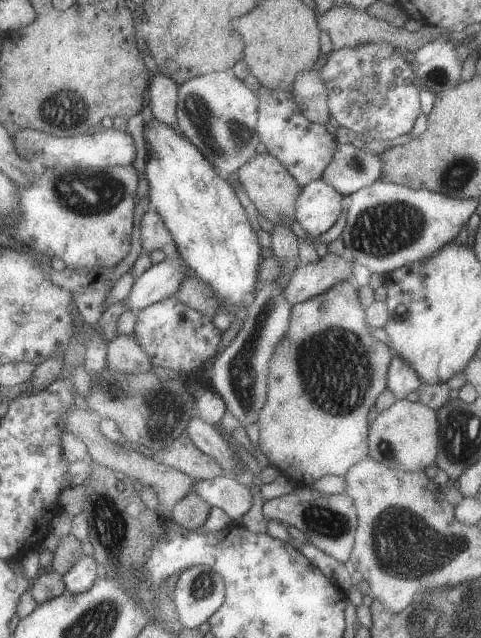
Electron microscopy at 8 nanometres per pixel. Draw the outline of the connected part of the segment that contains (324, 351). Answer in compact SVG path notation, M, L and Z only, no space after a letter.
M352 281L337 282L327 291L294 305L291 307L290 316L287 331L280 339L280 342L277 342L277 345L273 348L272 356L269 358L265 403L258 414L255 427L259 437L257 449L261 452L264 459L267 460L268 465L275 466L280 473L280 477L286 482L305 486L316 482L319 478L326 475L343 477L355 462L368 455L367 440L365 438L367 412L369 412L371 404L375 402L375 398L387 387L386 375L393 353L389 347L369 334L365 319L365 309L359 303L358 290Z

